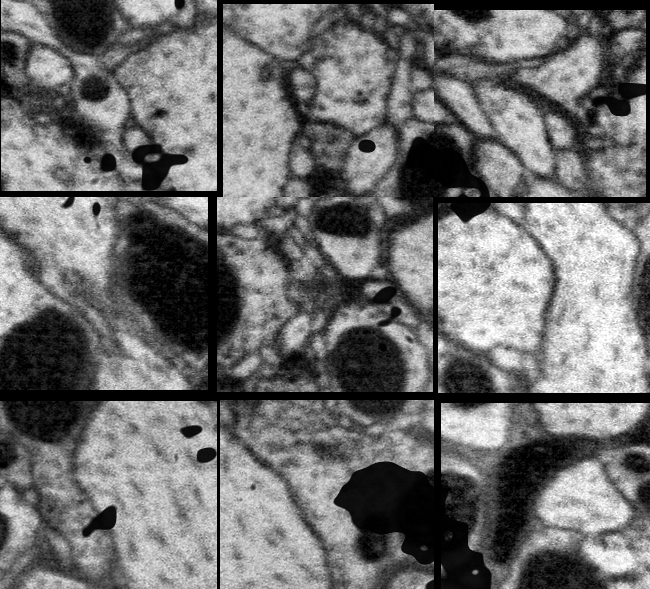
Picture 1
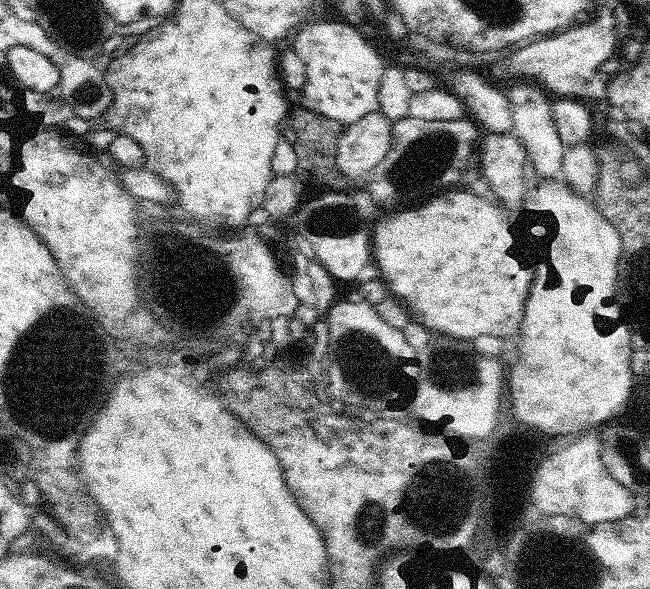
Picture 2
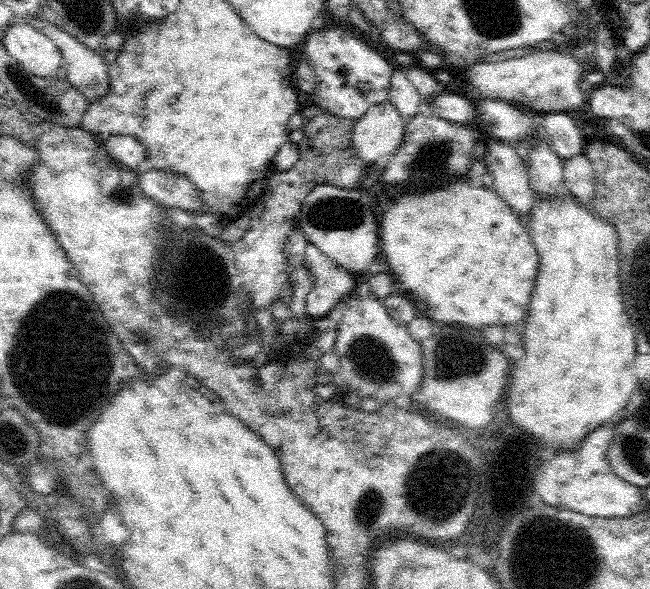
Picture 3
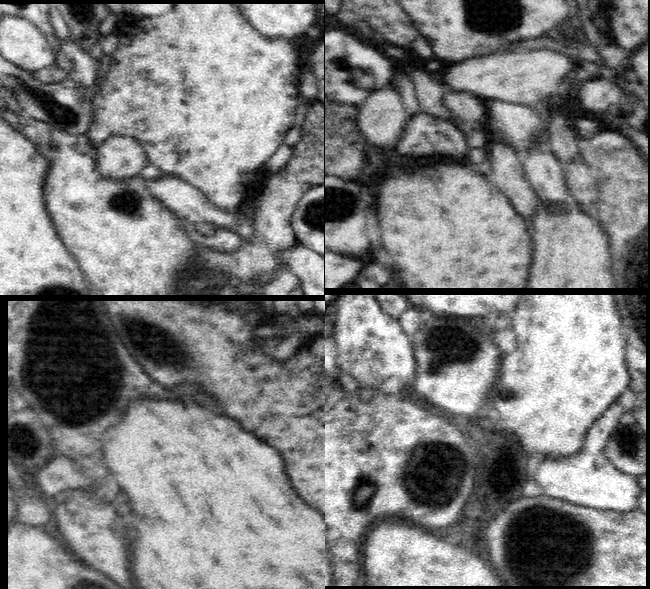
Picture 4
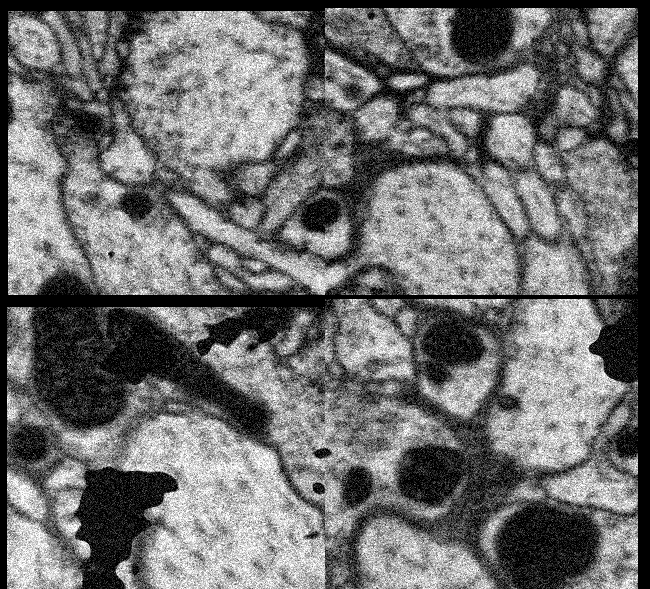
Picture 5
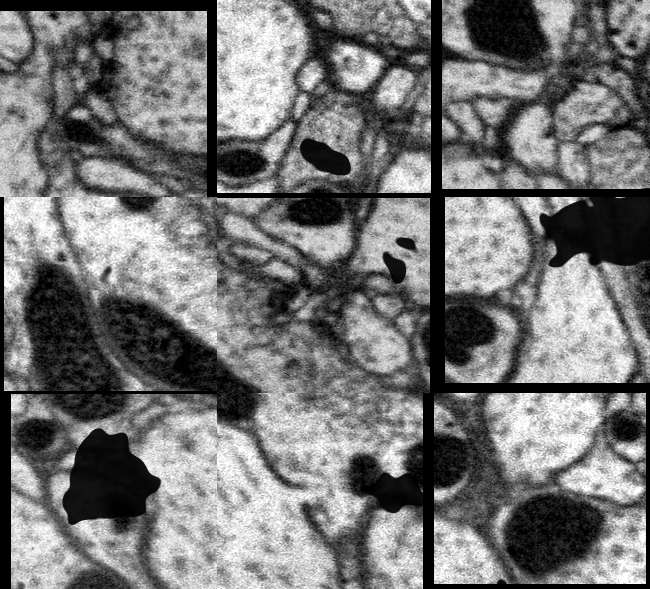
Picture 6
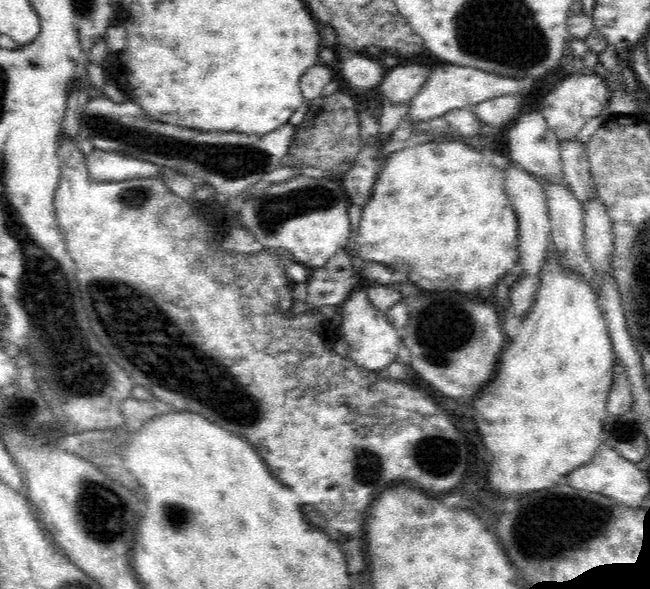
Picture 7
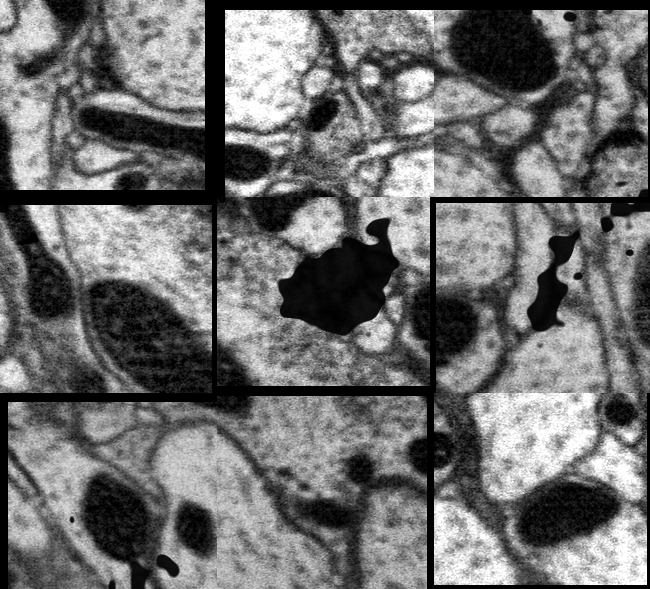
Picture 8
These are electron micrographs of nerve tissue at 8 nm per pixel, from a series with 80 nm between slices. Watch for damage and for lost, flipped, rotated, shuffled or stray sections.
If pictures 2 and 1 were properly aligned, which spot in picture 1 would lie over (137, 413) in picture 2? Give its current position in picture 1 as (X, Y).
(137, 418)

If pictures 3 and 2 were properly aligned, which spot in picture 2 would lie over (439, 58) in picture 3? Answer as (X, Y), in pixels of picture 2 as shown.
(440, 59)

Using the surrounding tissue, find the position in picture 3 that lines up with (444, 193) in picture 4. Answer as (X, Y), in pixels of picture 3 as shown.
(446, 200)

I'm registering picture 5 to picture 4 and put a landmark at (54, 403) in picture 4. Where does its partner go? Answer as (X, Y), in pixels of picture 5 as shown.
(58, 412)

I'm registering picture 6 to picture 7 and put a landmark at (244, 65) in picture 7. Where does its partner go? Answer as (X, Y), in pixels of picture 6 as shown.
(236, 58)

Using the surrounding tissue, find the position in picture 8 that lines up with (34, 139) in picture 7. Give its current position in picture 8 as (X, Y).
(24, 131)

